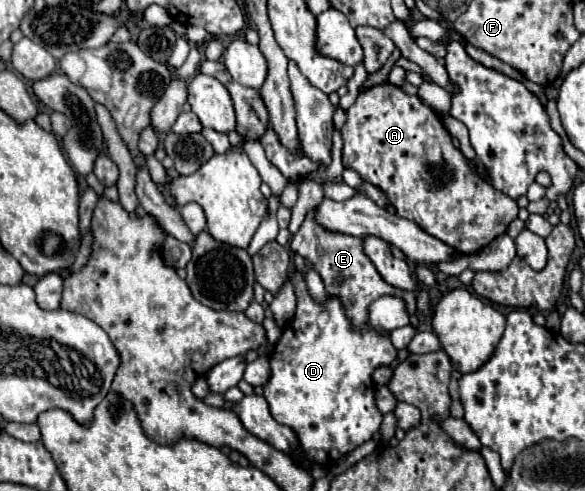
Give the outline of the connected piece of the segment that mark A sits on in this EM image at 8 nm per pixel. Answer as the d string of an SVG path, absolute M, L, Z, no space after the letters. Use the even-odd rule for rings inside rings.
M382 83L360 93L356 103L346 111L346 123L340 133L344 139L344 167L356 169L364 181L380 187L400 217L414 221L426 233L450 245L458 255L478 253L518 217L516 201L474 173L466 157L454 147L442 119L416 95L406 95L396 85Z

